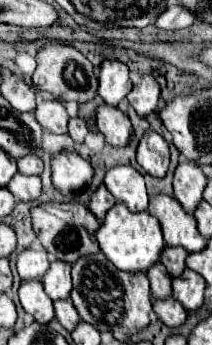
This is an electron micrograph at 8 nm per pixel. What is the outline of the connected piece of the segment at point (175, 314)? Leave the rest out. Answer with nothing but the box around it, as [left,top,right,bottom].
[154,297,188,329]

